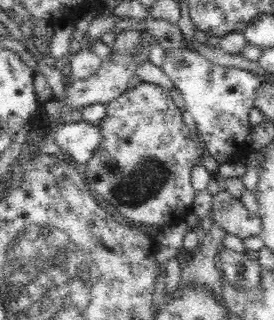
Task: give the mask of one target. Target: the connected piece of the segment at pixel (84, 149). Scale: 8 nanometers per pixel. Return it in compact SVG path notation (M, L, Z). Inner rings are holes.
M73 121L55 128L54 139L56 144L60 146L60 155L82 168L100 146L102 136L100 135L99 126L88 124L85 121Z

